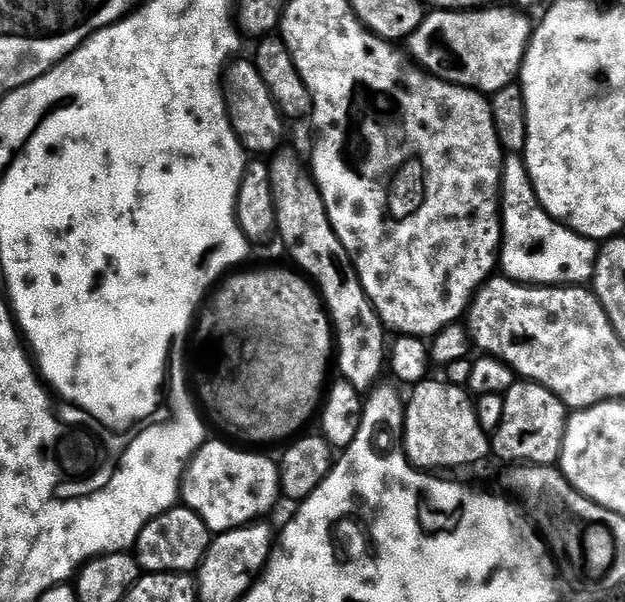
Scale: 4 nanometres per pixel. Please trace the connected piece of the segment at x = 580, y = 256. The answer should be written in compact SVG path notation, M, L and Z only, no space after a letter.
M507 154L502 161L502 249L500 252L500 271L507 279L515 279L518 283L529 283L539 287L576 287L586 285L593 280L594 270L596 269L596 257L598 256L599 244L593 239L584 237L580 233L573 231L571 227L566 227L551 215L540 205L536 197L534 187L530 183L530 174L526 168L525 158L521 154Z

